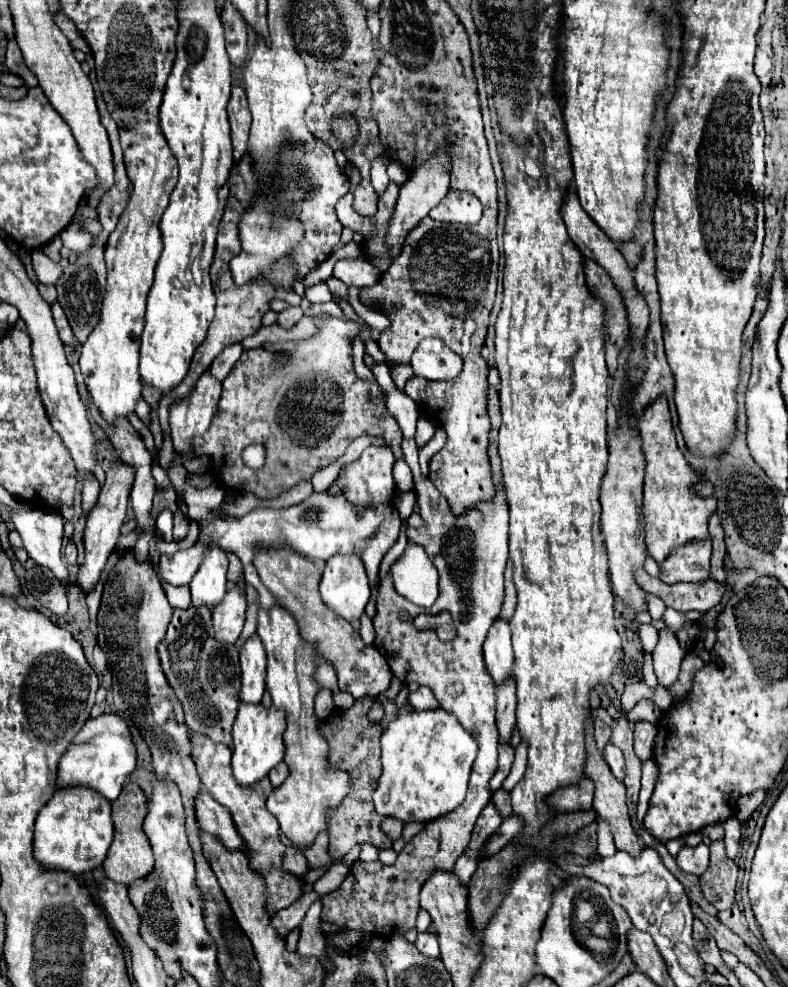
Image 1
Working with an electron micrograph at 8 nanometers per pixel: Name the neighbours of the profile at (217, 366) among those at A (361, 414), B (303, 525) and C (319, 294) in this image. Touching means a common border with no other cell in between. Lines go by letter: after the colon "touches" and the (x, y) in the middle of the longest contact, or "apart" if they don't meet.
A: touches (233, 365)
B: apart
C: apart

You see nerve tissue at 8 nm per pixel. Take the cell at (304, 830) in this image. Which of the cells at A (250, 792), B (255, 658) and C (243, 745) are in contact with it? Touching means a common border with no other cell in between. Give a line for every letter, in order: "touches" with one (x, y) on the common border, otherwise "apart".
A: touches (271, 812)
B: touches (265, 658)
C: touches (284, 730)

